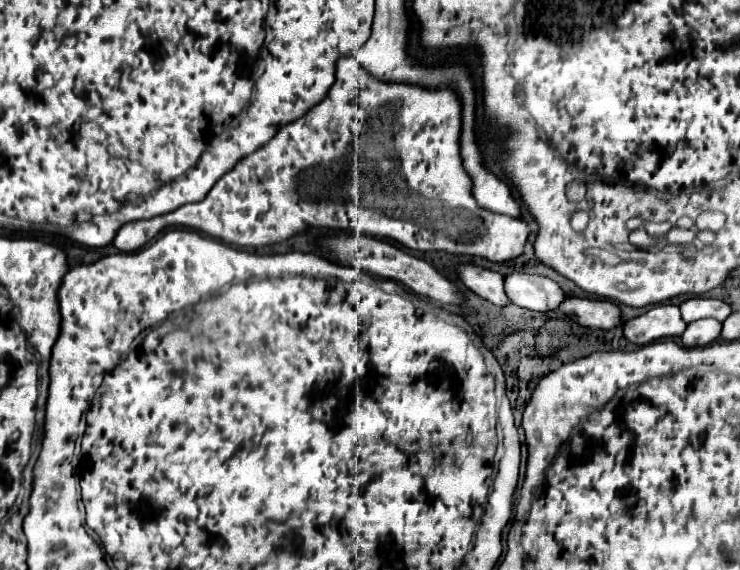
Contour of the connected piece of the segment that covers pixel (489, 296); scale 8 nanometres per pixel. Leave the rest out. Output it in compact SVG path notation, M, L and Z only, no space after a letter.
M461 264L457 268L457 272L461 274L463 284L473 290L477 296L489 300L495 306L507 306L511 304L507 294L505 294L505 278L499 272L487 270L487 268L479 268L475 264Z

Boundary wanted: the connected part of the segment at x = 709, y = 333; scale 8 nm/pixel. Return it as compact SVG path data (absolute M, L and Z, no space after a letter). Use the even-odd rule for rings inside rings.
M711 318L695 320L683 332L681 342L685 346L707 346L707 344L713 344L715 340L719 340L719 332L721 332L719 320L711 320Z

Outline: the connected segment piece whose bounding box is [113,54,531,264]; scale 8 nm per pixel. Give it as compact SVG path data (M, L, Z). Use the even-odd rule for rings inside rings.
M353 54L339 58L335 70L335 84L329 88L325 100L311 108L311 112L307 112L303 118L283 126L277 136L255 154L243 158L211 188L205 200L185 204L171 214L125 224L113 240L115 248L121 252L139 250L167 226L195 228L213 238L221 238L227 244L251 248L279 244L305 232L307 228L327 228L351 230L361 236L367 234L375 238L391 238L401 246L419 252L479 256L493 264L503 264L525 254L525 242L531 232L527 222L483 210L473 198L473 182L463 168L459 146L463 104L453 84L433 90L407 82L383 82L371 76ZM383 104L387 104L395 116L391 116L391 124L371 116L371 140L367 140L367 108L375 112L375 108L383 108ZM379 156L391 164L383 176L371 168Z

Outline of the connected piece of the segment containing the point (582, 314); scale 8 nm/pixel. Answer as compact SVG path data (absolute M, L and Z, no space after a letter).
M569 296L559 306L563 314L567 314L573 322L595 328L595 330L613 330L621 326L621 310L613 302L607 300L587 300L587 298L573 298Z

